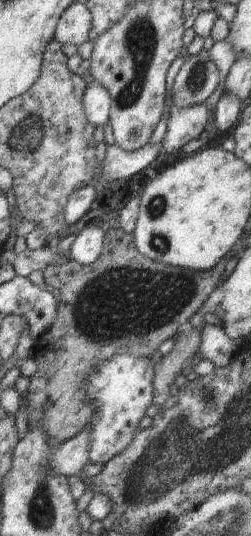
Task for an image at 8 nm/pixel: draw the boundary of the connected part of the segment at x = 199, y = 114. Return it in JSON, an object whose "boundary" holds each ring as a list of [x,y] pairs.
{"boundary":[[[205,103],[193,107],[172,106],[169,113],[167,131],[161,141],[161,149],[156,160],[176,154],[184,144],[198,138],[210,118],[210,112]]]}

